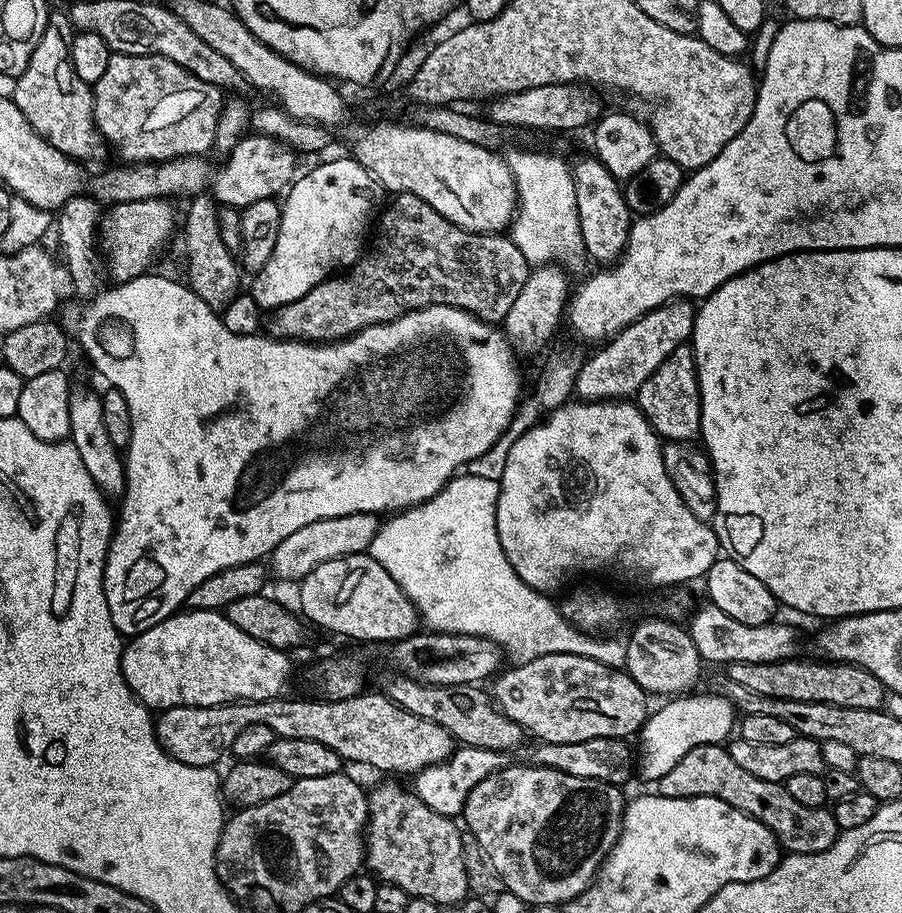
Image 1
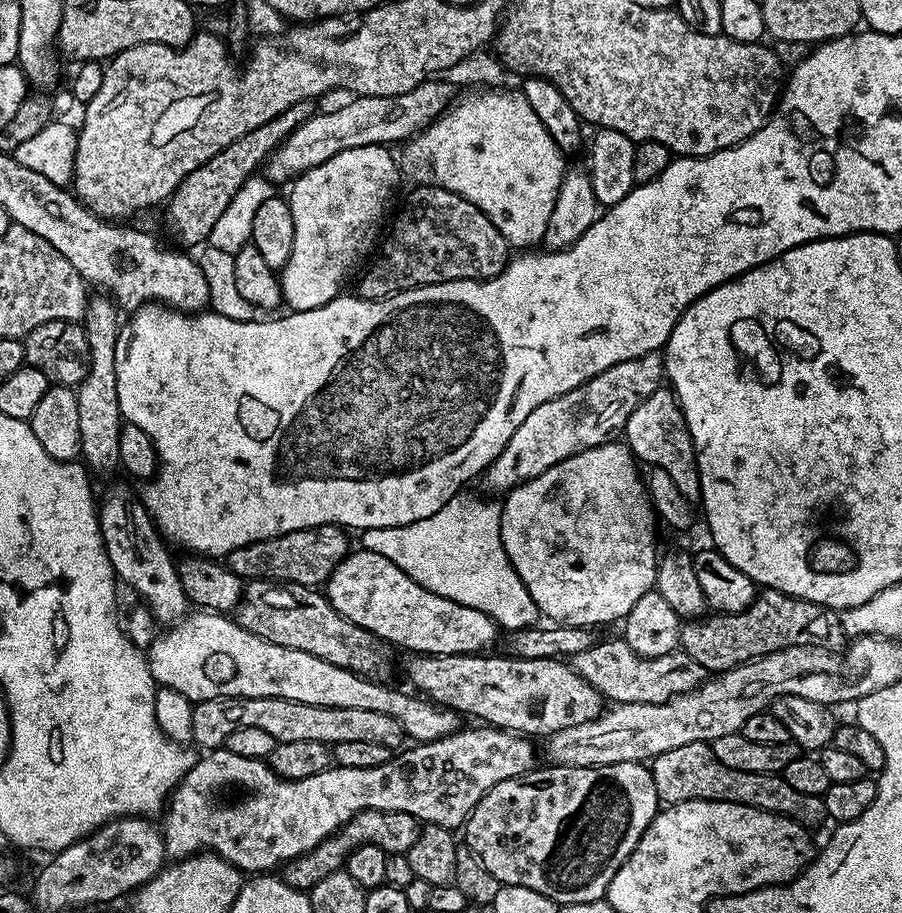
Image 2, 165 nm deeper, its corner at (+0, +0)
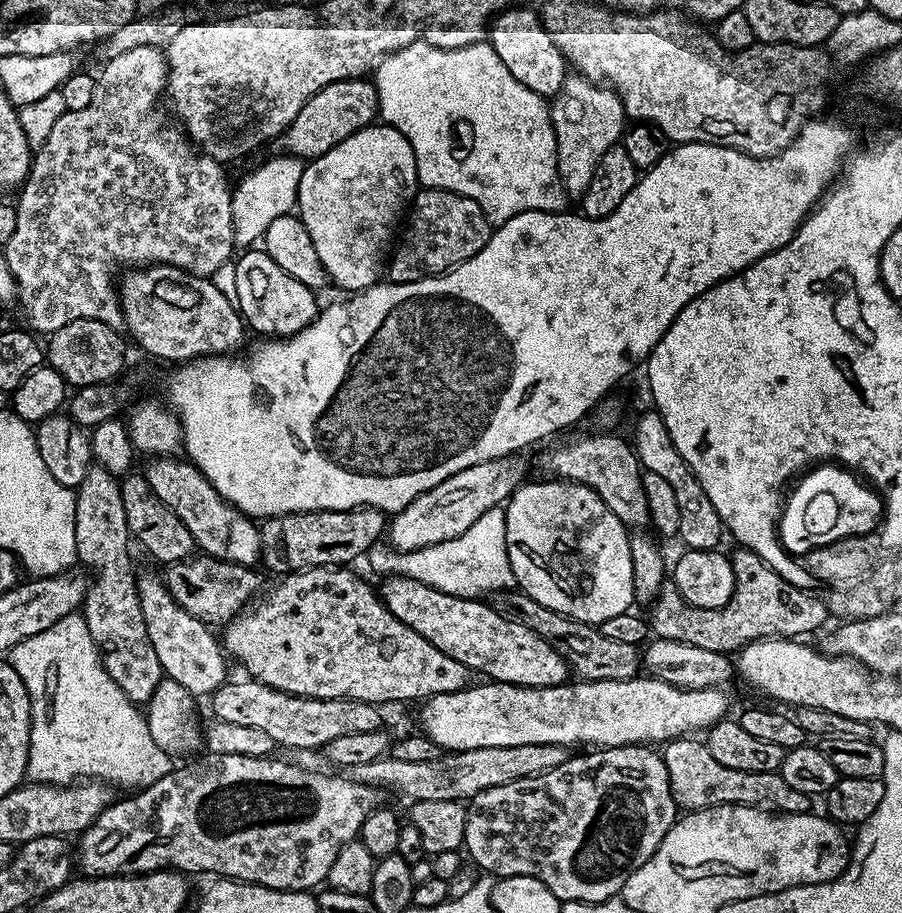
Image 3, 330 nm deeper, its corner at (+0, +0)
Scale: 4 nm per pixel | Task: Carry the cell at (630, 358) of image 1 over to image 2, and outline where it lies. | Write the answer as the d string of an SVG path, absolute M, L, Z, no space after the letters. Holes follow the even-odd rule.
M651 352L642 354L642 358L630 358L630 362L618 362L618 366L602 370L602 374L582 386L550 402L542 402L542 406L535 408L526 422L514 430L510 442L506 442L502 454L498 454L496 461L483 473L482 480L494 491L504 494L527 480L538 478L538 474L546 474L550 466L558 466L558 462L576 452L613 443L614 438L623 433L630 414L634 414L641 402L650 398L665 380L663 355Z

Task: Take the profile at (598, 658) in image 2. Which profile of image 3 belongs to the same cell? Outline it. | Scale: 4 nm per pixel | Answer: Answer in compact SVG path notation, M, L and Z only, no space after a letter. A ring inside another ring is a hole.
M519 590L493 592L490 603L495 612L502 614L502 618L522 622L522 626L530 626L534 634L546 638L546 642L550 642L550 646L554 646L554 650L562 654L569 669L579 679L630 682L641 671L642 652L637 645L630 642L614 642L611 638L606 638L606 634L602 634L599 627L558 614L542 606L542 602L534 602L534 598L530 598L525 592Z

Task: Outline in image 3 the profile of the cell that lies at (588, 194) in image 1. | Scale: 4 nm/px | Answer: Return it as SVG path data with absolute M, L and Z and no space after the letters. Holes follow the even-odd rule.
M519 6L504 9L490 25L490 43L498 58L502 58L502 66L506 66L522 86L530 86L534 94L556 97L562 90L564 79L570 75L569 65L558 46L554 46L554 38L550 38L539 11L531 12Z

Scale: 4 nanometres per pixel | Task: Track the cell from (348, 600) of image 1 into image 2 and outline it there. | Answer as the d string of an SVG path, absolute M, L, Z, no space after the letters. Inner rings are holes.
M349 551L326 581L330 606L334 606L342 618L374 633L389 646L397 644L405 648L405 653L419 654L424 658L487 653L498 633L498 626L491 616L426 590L390 562L390 558L382 558L382 554L359 551Z

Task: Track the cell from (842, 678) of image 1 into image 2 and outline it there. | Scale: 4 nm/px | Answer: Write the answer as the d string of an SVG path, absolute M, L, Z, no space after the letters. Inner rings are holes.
M771 590L761 591L744 612L710 616L701 620L689 619L680 629L680 648L690 654L694 662L702 665L708 674L725 672L748 660L781 651L792 644L840 646L846 640L837 609Z

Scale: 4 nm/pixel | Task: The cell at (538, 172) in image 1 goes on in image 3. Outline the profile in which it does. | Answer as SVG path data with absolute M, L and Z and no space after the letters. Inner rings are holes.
M423 39L416 40L397 52L389 52L374 69L374 83L380 110L379 119L398 130L410 142L410 150L414 150L414 162L418 170L418 181L424 188L443 188L445 192L457 192L460 196L470 198L482 206L489 224L499 226L505 224L523 212L563 212L569 207L570 197L564 191L558 174L558 158L556 157L556 135L552 125L552 110L549 101L543 96L534 94L530 86L522 86L506 66L502 66L502 58L492 48L491 43L481 42L462 46L461 48L435 48L432 44L424 43Z

